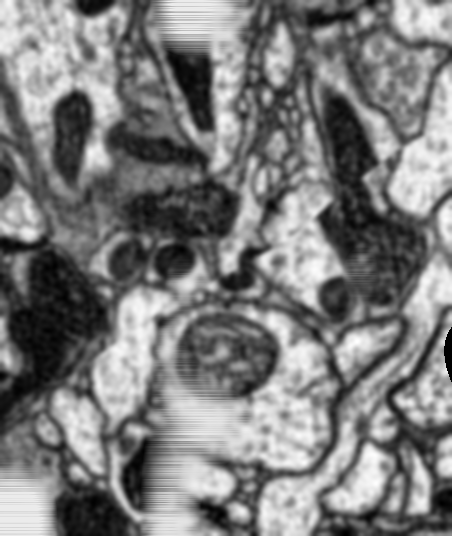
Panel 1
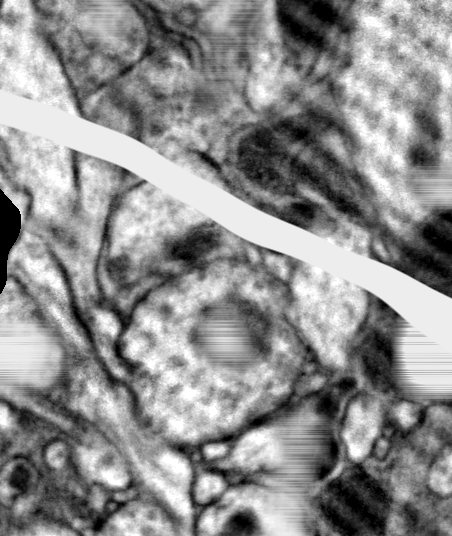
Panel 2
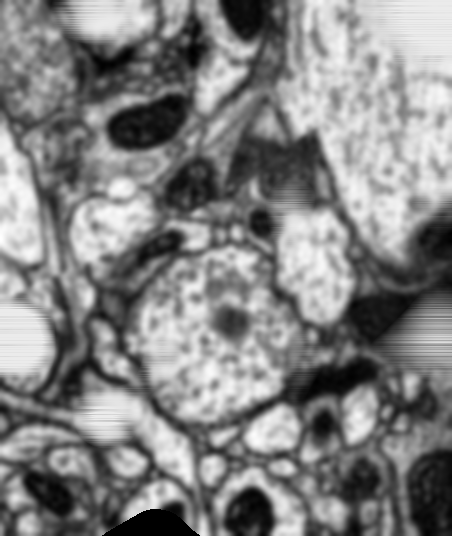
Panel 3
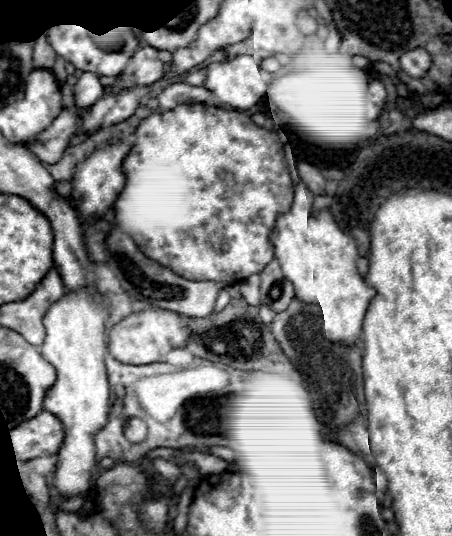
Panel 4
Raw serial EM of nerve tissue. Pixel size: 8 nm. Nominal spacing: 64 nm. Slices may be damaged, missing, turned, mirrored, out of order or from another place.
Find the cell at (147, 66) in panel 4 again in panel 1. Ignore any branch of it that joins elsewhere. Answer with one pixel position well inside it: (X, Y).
(238, 514)

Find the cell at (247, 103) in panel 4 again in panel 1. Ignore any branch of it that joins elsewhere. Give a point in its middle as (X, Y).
(210, 483)

